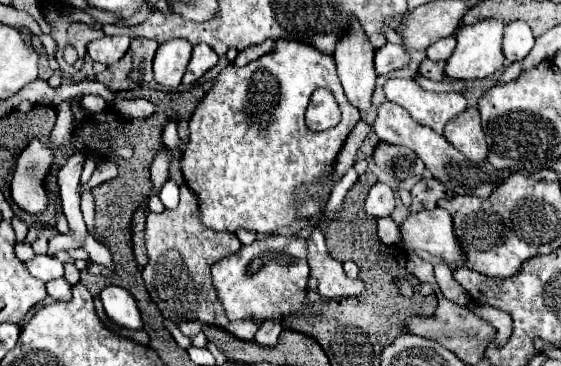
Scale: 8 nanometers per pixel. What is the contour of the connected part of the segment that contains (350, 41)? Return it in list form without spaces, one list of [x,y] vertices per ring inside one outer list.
[[[352,24],[352,32],[336,44],[334,60],[348,100],[358,110],[368,110],[376,84],[374,48],[368,44],[360,24]]]

